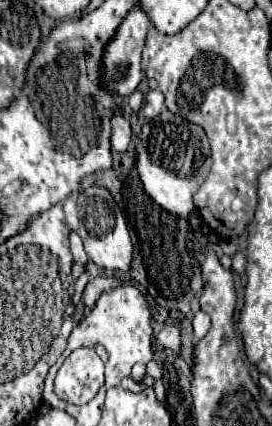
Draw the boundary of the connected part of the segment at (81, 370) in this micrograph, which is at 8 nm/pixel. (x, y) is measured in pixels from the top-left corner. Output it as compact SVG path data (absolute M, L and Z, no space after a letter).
M93 347L75 349L55 377L55 393L75 405L91 401L105 383L105 363Z

